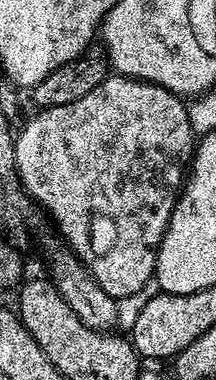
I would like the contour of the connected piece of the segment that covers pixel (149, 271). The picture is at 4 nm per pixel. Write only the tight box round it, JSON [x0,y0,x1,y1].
[16,74,194,300]

